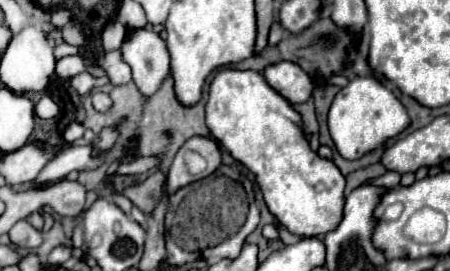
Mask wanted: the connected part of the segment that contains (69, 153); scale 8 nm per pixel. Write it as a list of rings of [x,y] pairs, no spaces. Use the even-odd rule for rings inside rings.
[[[67,146],[55,158],[47,162],[47,166],[39,172],[37,184],[51,184],[63,180],[71,170],[93,170],[101,164],[99,156],[91,156],[89,146]]]

